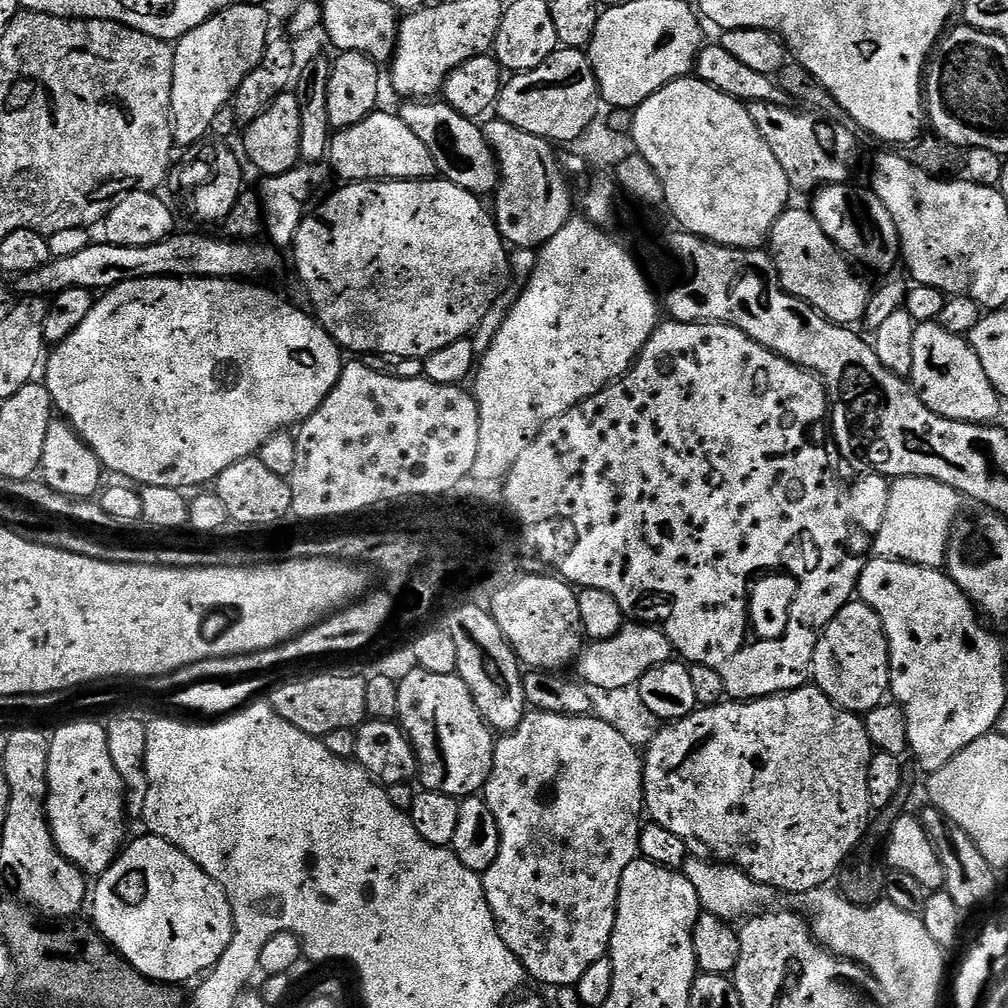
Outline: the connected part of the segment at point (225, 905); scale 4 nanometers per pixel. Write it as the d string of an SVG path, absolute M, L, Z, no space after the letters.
M151 834L127 845L114 863L101 874L90 896L91 923L97 932L125 956L143 976L164 984L183 985L183 980L195 981L212 971L213 966L226 954L226 946L234 938L234 914L224 888L206 874L182 850L170 842Z

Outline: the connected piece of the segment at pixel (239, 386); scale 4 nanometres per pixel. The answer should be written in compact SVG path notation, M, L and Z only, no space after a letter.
M159 276L158 278L146 278L145 280L124 280L120 284L114 285L113 288L107 289L103 293L104 296L95 301L90 310L90 314L86 314L86 319L82 321L82 326L78 326L78 330L74 330L74 334L67 336L61 344L55 345L51 349L50 355L46 360L46 371L43 373L43 383L47 384L55 411L59 413L63 419L72 425L72 429L85 440L86 443L94 450L94 454L100 459L101 465L105 469L108 468L112 472L117 472L117 477L123 478L125 481L131 482L136 486L166 486L167 488L178 488L181 490L189 490L188 488L199 489L201 486L211 485L222 474L222 470L226 470L226 466L234 466L234 462L246 459L247 456L254 456L259 453L260 447L268 441L270 437L285 430L295 429L310 418L310 414L314 414L314 410L318 410L318 406L322 406L322 402L330 394L330 390L334 390L334 386L338 382L340 372L344 369L346 360L342 358L342 349L332 335L330 335L324 327L321 326L315 315L303 312L300 308L295 308L288 300L283 300L276 292L271 292L268 288L255 288L255 283L241 282L236 278L177 278L175 276Z

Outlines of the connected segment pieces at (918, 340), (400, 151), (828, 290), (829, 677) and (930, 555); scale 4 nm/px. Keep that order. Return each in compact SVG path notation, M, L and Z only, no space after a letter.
M938 322L917 323L914 330L914 366L910 377L912 389L934 414L967 424L986 424L995 421L1002 401L994 390L978 354L964 336L956 336Z
M377 110L369 114L366 118L362 118L362 122L358 122L349 128L341 128L333 135L332 141L328 143L327 163L332 163L332 168L341 176L344 182L359 182L362 180L427 180L437 175L436 163L430 154L430 150L426 150L426 146L422 146L422 141L414 134L414 130L410 130L410 126L406 126L406 122L402 122L399 115L383 110Z
M807 207L785 208L784 213L774 222L766 244L770 249L774 275L784 291L805 300L819 315L835 324L856 326L861 323L866 314L870 288L864 285L862 277L856 276L857 269L834 246Z
M849 602L846 606L842 606L842 610L838 610L838 614L820 634L820 640L814 650L810 676L815 687L820 688L822 694L826 694L826 698L830 698L830 702L846 709L847 712L863 714L874 710L879 704L885 703L890 692L888 686L888 639L884 636L884 627L878 614L874 614L874 610L870 610L870 606L859 602Z
M921 476L893 479L888 490L886 518L882 518L882 526L874 538L875 555L927 568L940 568L944 564L944 555L948 553L952 525L962 512L960 503L960 493L937 480Z

